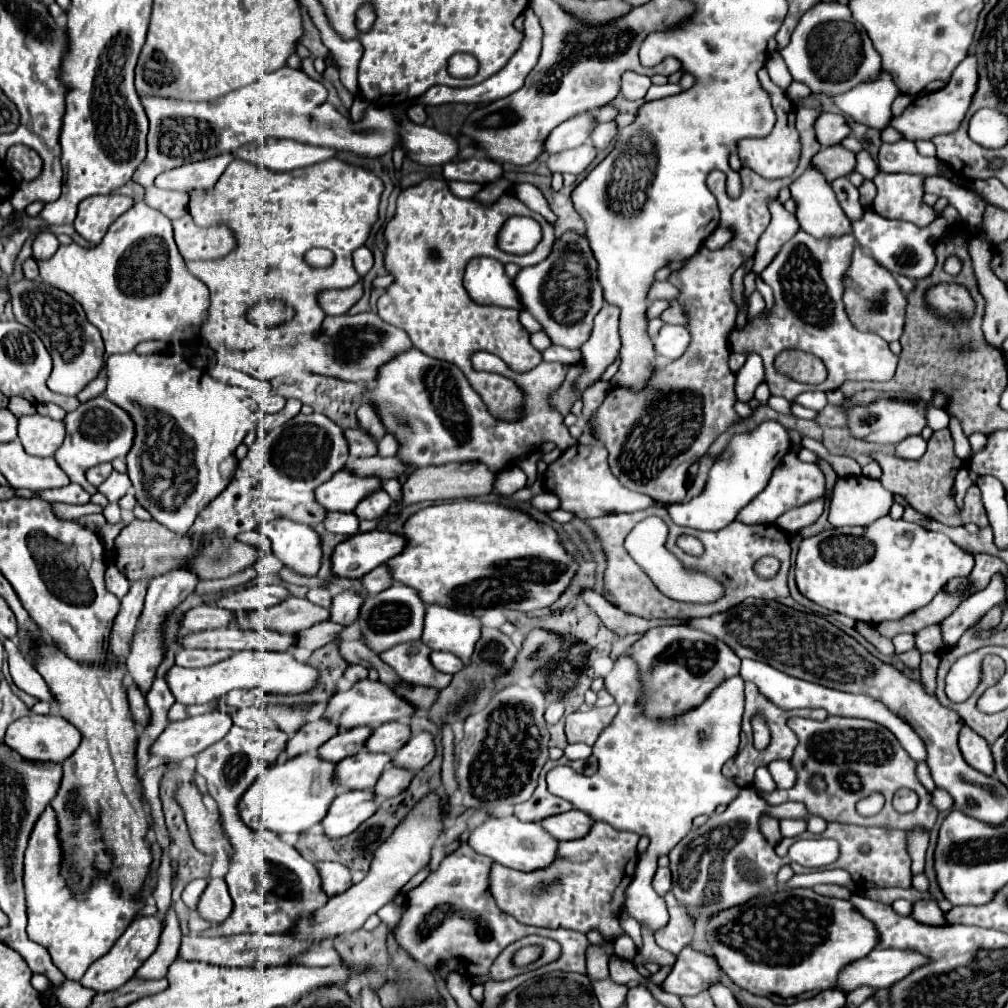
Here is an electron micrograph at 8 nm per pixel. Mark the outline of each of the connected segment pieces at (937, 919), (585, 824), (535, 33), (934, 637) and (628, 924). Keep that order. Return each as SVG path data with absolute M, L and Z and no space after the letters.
M931 900L915 902L911 916L927 926L947 926L949 924L945 920L945 912L937 906L937 902L931 902Z
M571 810L571 812L563 812L559 816L551 816L545 818L541 822L541 826L557 840L577 840L583 838L589 830L591 824L595 824L595 820L591 820L591 816L587 816L585 812L579 810Z
M527 8L523 12L525 16L525 32L523 32L523 40L521 40L521 46L519 46L519 52L515 56L511 56L511 60L505 64L505 68L501 68L495 76L487 78L485 82L477 84L477 86L467 86L467 88L449 88L449 86L435 86L435 88L429 88L421 98L419 102L429 106L429 104L445 104L445 102L479 102L479 104L485 104L485 102L495 102L499 98L505 98L509 96L511 92L519 90L523 86L523 80L527 78L527 74L535 68L537 60L539 60L539 54L541 54L541 38L543 38L543 30L541 30L541 24L539 24L539 18L531 12L531 8Z
M929 626L921 632L915 634L915 646L921 652L939 652L943 648L943 638L941 638L941 626Z
M625 912L620 915L620 924L623 930L629 934L629 936L634 941L637 947L637 952L640 952L642 949L641 942L643 942L641 937L640 924Z

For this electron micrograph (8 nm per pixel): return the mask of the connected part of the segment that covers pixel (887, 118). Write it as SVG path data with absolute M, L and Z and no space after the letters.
M883 72L875 82L859 84L841 96L835 96L833 102L855 122L883 130L893 118L891 104L897 96L899 90L893 82L893 76Z

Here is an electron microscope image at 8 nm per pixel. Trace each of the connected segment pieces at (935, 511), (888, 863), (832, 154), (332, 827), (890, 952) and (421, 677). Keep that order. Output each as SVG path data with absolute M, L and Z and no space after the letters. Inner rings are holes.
M939 430L933 432L933 436L929 438L929 446L927 446L927 454L923 454L919 460L905 460L899 456L875 456L875 460L879 462L883 476L881 476L881 484L893 492L905 498L905 502L909 506L913 506L917 512L921 512L923 516L935 518L947 526L965 526L967 522L975 522L977 526L989 526L987 520L987 512L981 500L981 492L977 486L971 486L967 490L965 496L965 506L959 510L953 496L949 496L953 484L955 484L955 476L959 472L959 468L963 466L963 462L953 454L953 438L949 434L949 430Z
M829 824L825 830L825 838L833 838L841 846L841 854L837 858L837 868L843 868L851 874L853 882L859 888L909 888L911 886L911 856L907 852L907 834L895 832L893 828L863 828L863 826L847 826L847 824ZM869 844L869 854L861 854L859 846Z
M829 146L817 152L817 156L811 162L817 170L823 172L823 176L831 182L841 176L849 176L855 170L855 152L843 148L843 146Z
M347 790L341 792L331 804L323 826L329 838L341 838L351 834L361 822L371 818L379 808L373 790Z
M875 948L867 958L857 960L841 970L839 986L847 992L863 984L875 988L889 988L925 964L929 964L927 956L915 950Z
M421 640L403 642L397 644L385 652L381 652L381 660L395 668L395 672L401 676L401 680L409 684L421 684L421 686L433 686L443 690L451 682L451 674L435 672L431 668L429 660L429 648Z

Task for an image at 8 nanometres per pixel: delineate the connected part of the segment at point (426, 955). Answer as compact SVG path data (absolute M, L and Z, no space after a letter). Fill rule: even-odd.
M461 844L453 854L441 860L439 868L431 872L417 888L405 894L407 904L399 924L393 928L393 936L397 944L419 964L425 968L435 968L439 978L447 980L447 972L459 972L463 976L483 976L487 974L493 960L499 952L529 934L539 934L553 938L561 944L561 958L555 964L543 966L535 976L543 972L579 972L587 974L585 968L585 950L589 948L589 940L585 934L575 930L549 930L519 924L513 916L505 914L489 892L489 872L493 860L477 854L469 844Z

